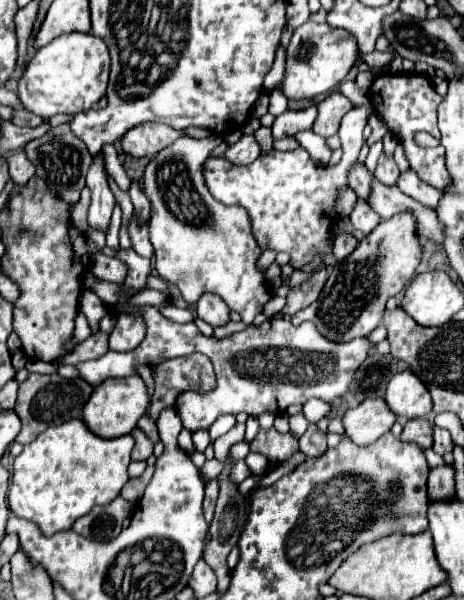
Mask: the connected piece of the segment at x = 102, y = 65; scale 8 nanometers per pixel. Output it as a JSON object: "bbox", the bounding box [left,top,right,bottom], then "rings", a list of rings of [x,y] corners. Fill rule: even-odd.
{"bbox":[18,34,110,116],"rings":[[[64,34],[46,44],[28,62],[20,84],[18,96],[26,110],[38,116],[78,114],[92,108],[104,94],[110,74],[108,46],[94,34]]]}

